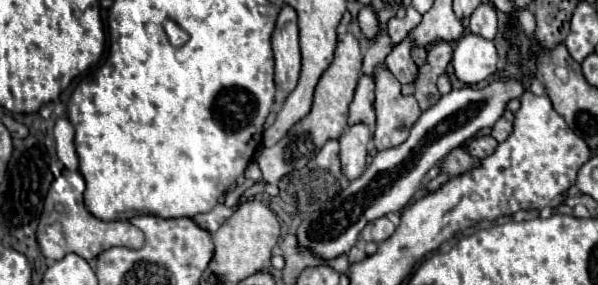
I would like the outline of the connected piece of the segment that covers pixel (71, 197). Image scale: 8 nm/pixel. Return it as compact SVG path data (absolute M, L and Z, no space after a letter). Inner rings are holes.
M64 171L58 179L54 179L54 183L48 189L48 195L44 199L44 209L40 215L40 223L38 223L38 245L44 257L48 259L62 259L68 253L76 253L84 259L94 259L98 257L102 251L110 249L110 247L128 247L128 249L140 249L144 245L144 233L134 227L128 221L100 221L96 219L86 207L84 207L84 199L82 199L82 191L84 191L84 179L78 171Z

